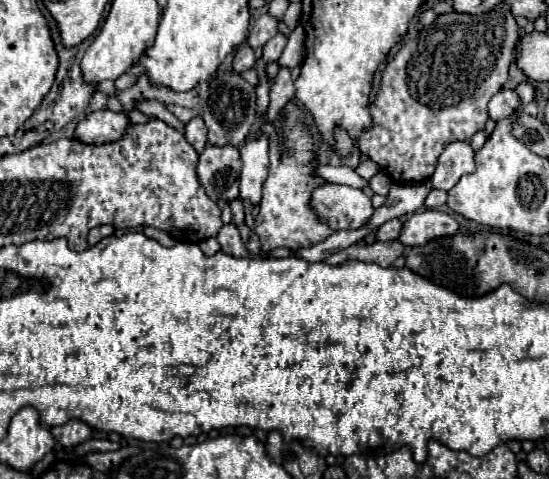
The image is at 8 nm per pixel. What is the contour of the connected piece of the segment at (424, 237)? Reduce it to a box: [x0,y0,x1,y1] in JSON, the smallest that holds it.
[398,209,458,247]

